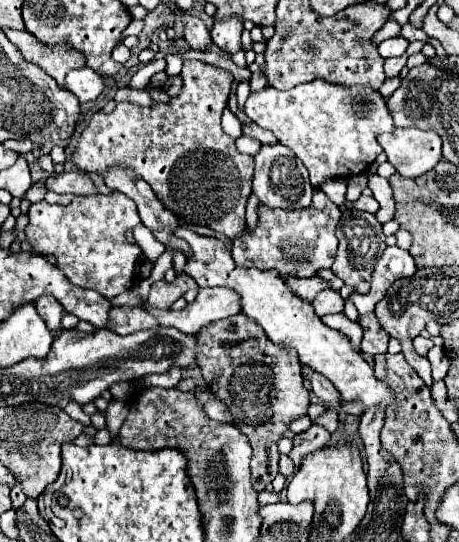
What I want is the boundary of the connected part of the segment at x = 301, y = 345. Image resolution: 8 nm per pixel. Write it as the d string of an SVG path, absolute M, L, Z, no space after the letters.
M180 226L176 230L178 238L184 238L192 248L192 258L188 258L188 264L184 272L196 280L202 288L230 288L238 292L240 296L240 312L252 318L256 324L260 324L266 332L266 336L284 348L296 350L302 364L310 366L312 370L324 374L334 388L340 394L340 402L362 402L364 412L370 408L390 408L396 406L394 392L386 382L380 382L374 378L374 370L364 362L360 352L356 352L350 346L350 340L338 332L330 330L322 324L322 320L314 314L310 302L300 300L296 294L292 294L280 274L276 270L258 270L258 268L240 268L234 264L230 252L224 248L224 242L218 238L198 236L190 232L188 228Z

